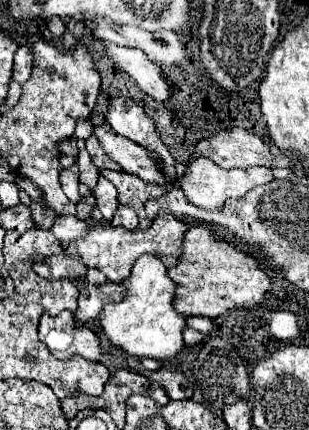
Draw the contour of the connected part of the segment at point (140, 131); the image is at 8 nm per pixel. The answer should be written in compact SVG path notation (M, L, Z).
M114 97L110 99L108 107L108 123L114 129L114 133L128 137L130 141L154 151L166 161L166 175L176 177L174 169L174 157L170 155L168 147L162 143L160 135L156 133L154 121L144 113L144 109L132 101L130 97Z

